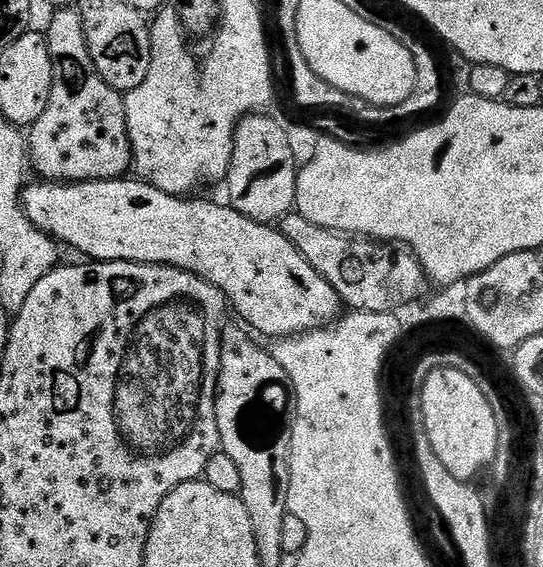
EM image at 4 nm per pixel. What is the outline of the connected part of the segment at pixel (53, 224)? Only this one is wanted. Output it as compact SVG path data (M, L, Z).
M140 178L86 180L83 184L35 183L39 184L31 184L28 188L26 185L22 189L23 213L48 238L54 238L60 245L76 248L83 255L80 257L95 262L124 260L138 264L168 264L194 272L221 290L234 315L236 312L244 320L240 321L254 329L260 337L286 338L313 332L338 320L341 315L337 290L333 290L333 286L329 286L329 282L325 282L325 278L321 278L321 274L305 262L303 255L285 239L278 227L245 218L245 214L226 203L210 204L207 200L170 196Z

